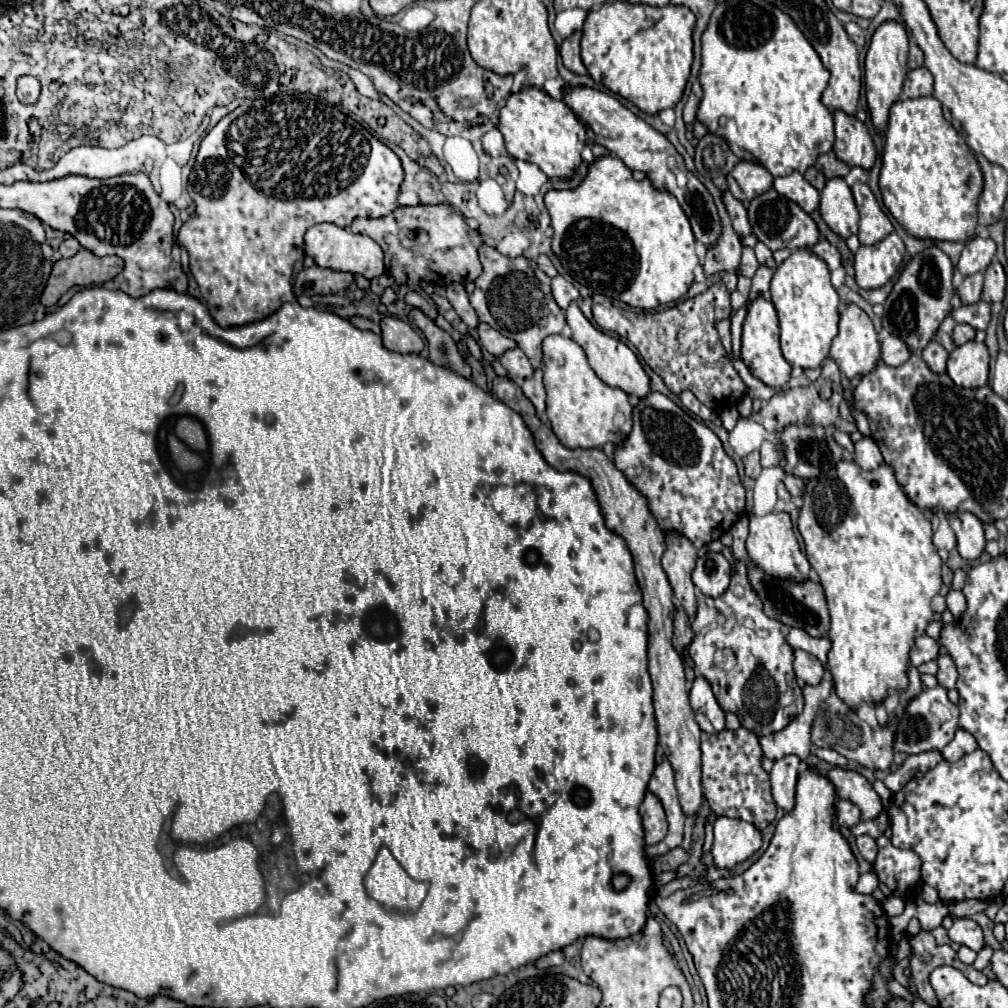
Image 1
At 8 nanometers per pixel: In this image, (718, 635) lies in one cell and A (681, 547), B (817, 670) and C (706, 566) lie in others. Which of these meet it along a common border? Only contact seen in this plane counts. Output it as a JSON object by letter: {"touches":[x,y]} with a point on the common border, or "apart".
{"A":{"touches":[696,605]},"B":{"touches":[793,670]},"C":{"touches":[718,595]}}

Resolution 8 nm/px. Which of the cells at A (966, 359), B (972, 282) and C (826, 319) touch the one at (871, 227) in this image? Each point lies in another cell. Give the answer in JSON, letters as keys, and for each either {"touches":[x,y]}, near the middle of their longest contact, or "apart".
{"A":"apart","B":"apart","C":"apart"}

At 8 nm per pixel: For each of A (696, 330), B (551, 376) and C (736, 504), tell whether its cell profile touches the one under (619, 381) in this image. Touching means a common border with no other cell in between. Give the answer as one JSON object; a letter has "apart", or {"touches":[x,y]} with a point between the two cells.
{"A":{"touches":[605,332]},"B":{"touches":[595,372]},"C":{"touches":[645,396]}}

